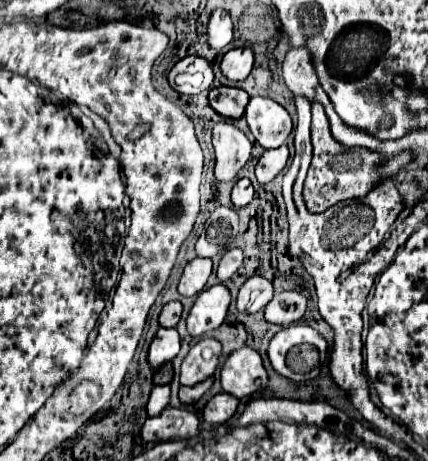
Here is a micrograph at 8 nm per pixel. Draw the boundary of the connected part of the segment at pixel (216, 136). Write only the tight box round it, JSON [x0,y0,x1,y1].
[213,122,251,180]

